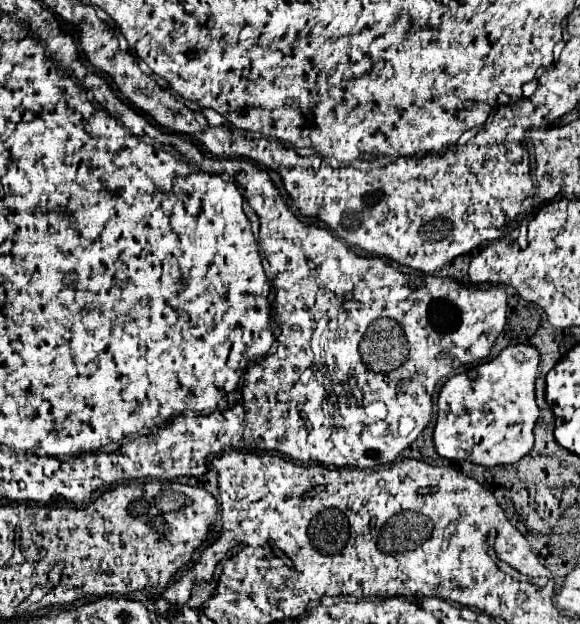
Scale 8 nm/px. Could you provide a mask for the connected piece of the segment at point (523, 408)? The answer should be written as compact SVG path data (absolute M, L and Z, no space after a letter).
M514 344L514 346L508 346L506 350L502 350L494 360L490 362L484 362L476 368L476 376L468 376L466 372L462 374L456 374L452 378L446 380L446 384L442 386L440 394L438 394L438 418L436 418L436 428L434 428L434 444L436 444L436 452L448 460L468 460L468 462L474 462L474 464L482 464L482 466L498 466L498 464L514 464L518 462L522 456L526 456L532 448L534 448L534 424L539 418L540 408L536 404L536 398L534 398L534 380L536 380L536 370L538 370L538 362L540 362L540 352L530 346L530 344Z

